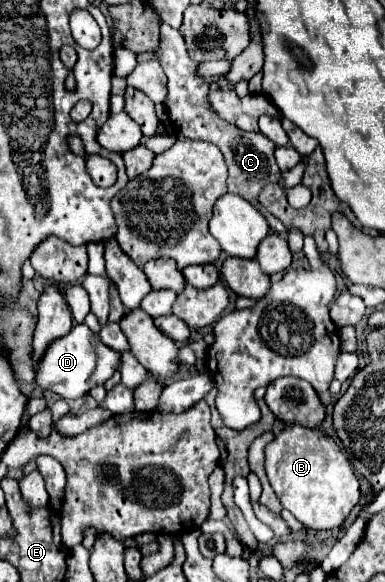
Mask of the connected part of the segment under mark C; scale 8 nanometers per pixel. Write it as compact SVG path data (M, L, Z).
M161 24L159 50L153 54L137 56L137 62L155 60L155 58L161 60L161 68L169 80L167 82L169 96L167 96L165 106L169 110L169 120L173 122L177 132L181 132L185 138L191 138L191 140L205 140L205 142L215 144L223 152L223 158L229 168L227 190L243 196L253 206L257 206L257 186L273 184L273 182L279 182L279 178L281 178L281 172L279 172L279 168L275 164L275 156L273 156L275 144L261 132L243 132L241 128L217 118L217 114L213 114L209 110L209 104L207 104L209 84L203 78L195 78L197 62L193 62L187 56L185 40L183 40L181 32L171 28L169 24Z

